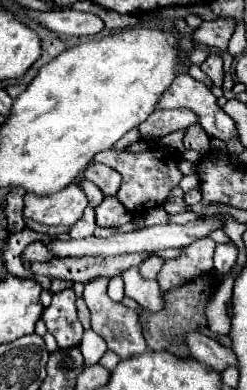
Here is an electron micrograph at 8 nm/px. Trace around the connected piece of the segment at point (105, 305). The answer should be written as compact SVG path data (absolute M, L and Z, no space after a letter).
M101 277L101 279L95 279L95 281L89 281L85 285L85 303L91 311L91 329L101 335L107 343L107 347L111 351L115 351L121 359L129 359L133 355L141 355L147 351L147 343L143 339L143 333L141 333L141 323L139 323L139 317L135 311L127 309L123 303L115 303L109 299L107 295L107 279Z

